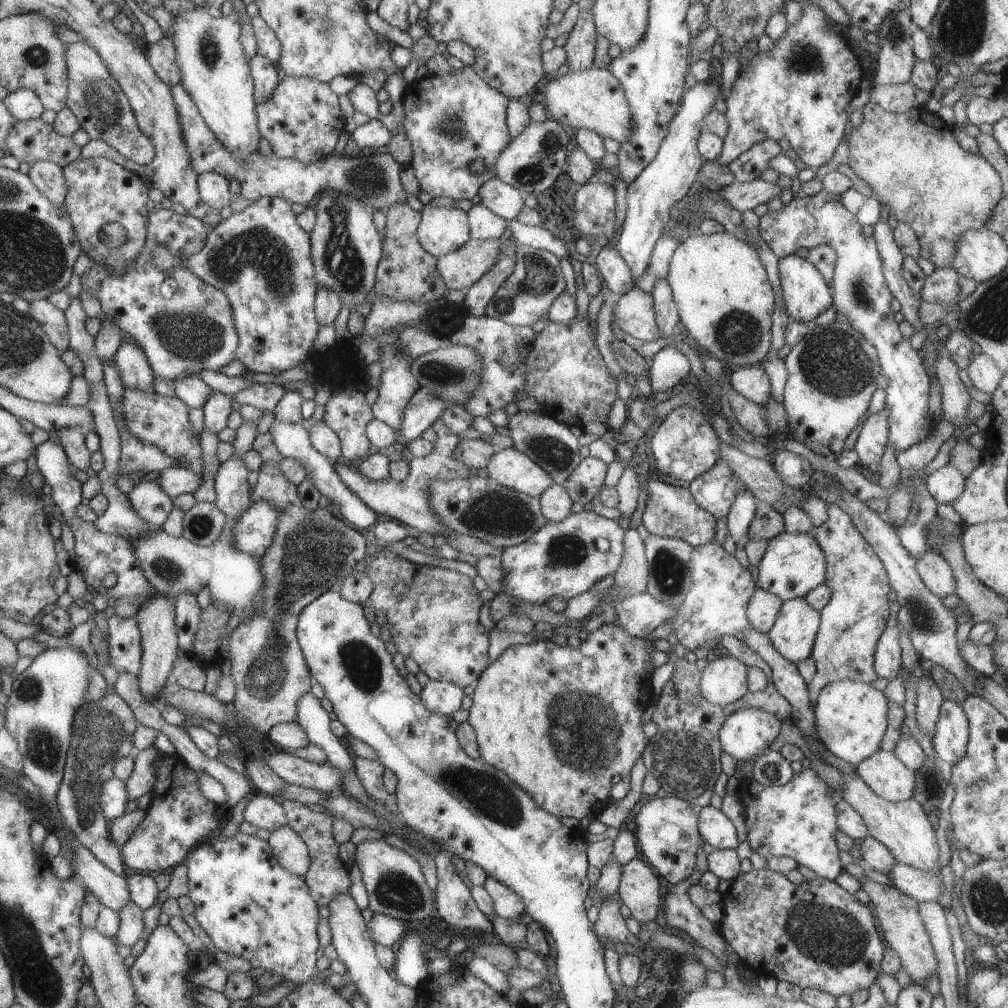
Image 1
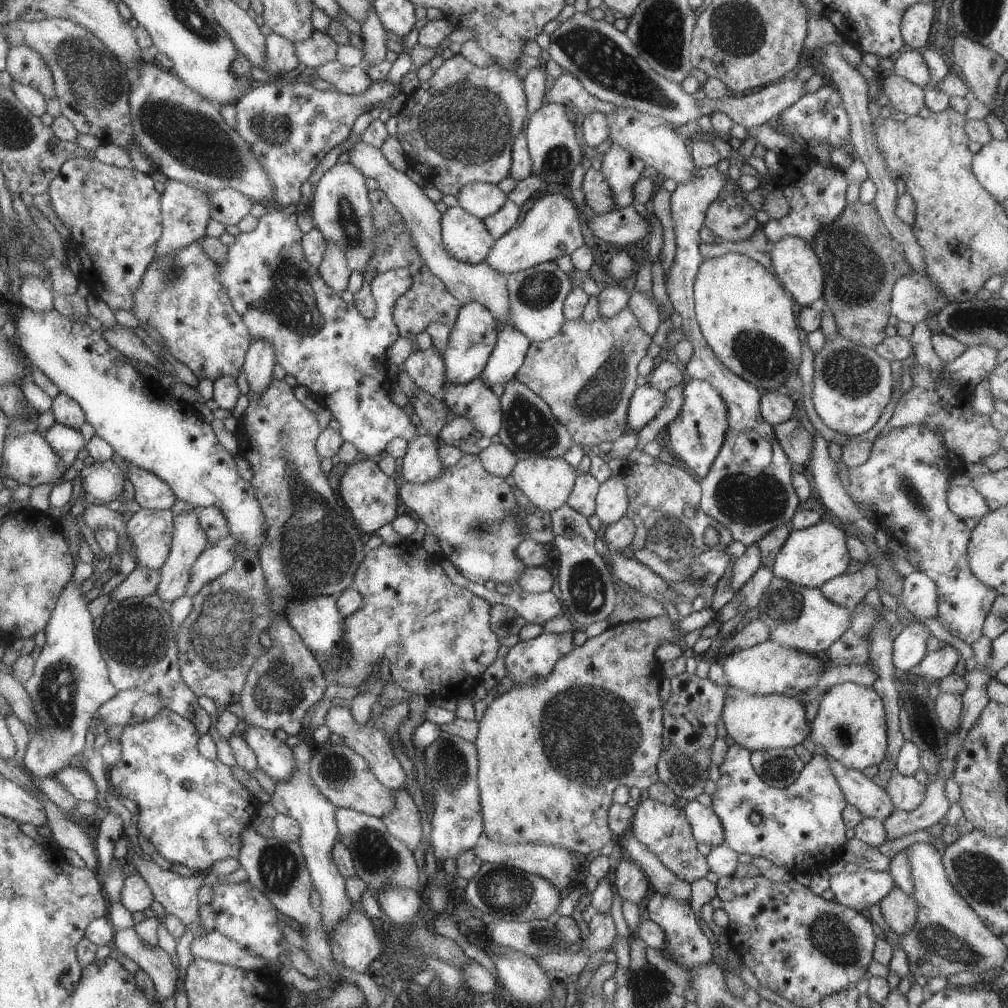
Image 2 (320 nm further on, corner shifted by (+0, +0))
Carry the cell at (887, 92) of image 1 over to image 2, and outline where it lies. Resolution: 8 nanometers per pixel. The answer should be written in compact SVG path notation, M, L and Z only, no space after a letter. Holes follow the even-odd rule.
M892 72L881 82L889 105L903 114L916 115L924 106L924 90Z

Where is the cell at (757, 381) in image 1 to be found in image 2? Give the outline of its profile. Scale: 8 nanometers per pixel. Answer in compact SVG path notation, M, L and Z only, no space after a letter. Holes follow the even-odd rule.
M785 391L761 392L759 412L772 427L796 416L793 400Z

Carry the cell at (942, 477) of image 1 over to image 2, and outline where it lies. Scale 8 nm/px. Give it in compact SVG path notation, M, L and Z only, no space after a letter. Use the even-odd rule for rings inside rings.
M950 486L946 498L949 510L963 521L965 518L980 519L988 513L988 504L972 486Z

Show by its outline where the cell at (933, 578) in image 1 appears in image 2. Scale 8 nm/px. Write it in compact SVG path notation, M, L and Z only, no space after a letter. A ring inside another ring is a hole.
M919 570L902 578L902 589L898 596L898 602L911 617L920 622L925 618L937 618L935 583Z

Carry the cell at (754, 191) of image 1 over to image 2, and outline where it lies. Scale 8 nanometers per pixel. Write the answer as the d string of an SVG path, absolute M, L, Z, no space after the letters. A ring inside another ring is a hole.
M632 205L615 207L608 213L594 214L586 223L593 236L603 247L620 246L627 248L647 238L649 222L633 209Z

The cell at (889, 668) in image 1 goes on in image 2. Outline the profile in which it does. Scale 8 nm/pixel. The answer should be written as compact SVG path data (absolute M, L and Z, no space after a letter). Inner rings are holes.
M920 621L903 627L892 640L892 663L902 672L915 667L926 655L929 629Z

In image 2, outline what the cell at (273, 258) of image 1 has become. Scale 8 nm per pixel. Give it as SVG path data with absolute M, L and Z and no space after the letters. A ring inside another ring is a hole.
M274 206L273 210L258 218L252 232L235 236L234 244L227 246L227 262L221 265L216 263L220 268L220 283L247 327L250 339L272 342L276 363L286 374L293 376L297 384L306 386L319 407L330 410L339 423L338 433L344 442L350 442L365 458L376 459L384 453L391 439L402 438L409 442L417 436L417 427L389 398L391 380L387 376L386 360L387 347L398 337L391 309L396 298L412 285L412 274L405 267L376 274L369 284L375 310L373 318L366 319L358 313L353 303L348 304L340 296L335 296L319 273L307 264L300 243L302 232L295 219L295 214L283 214Z

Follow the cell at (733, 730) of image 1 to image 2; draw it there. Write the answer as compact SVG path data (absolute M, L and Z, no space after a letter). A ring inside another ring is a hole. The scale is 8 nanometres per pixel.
M727 687L724 695L720 718L726 728L726 734L750 752L793 748L796 744L801 744L810 734L804 704L795 697L786 697L779 693L749 694L733 687Z

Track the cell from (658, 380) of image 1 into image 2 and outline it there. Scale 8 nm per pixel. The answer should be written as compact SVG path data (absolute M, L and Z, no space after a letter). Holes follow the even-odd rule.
M649 384L637 386L628 402L626 419L629 430L635 433L647 424L661 408L664 394Z

